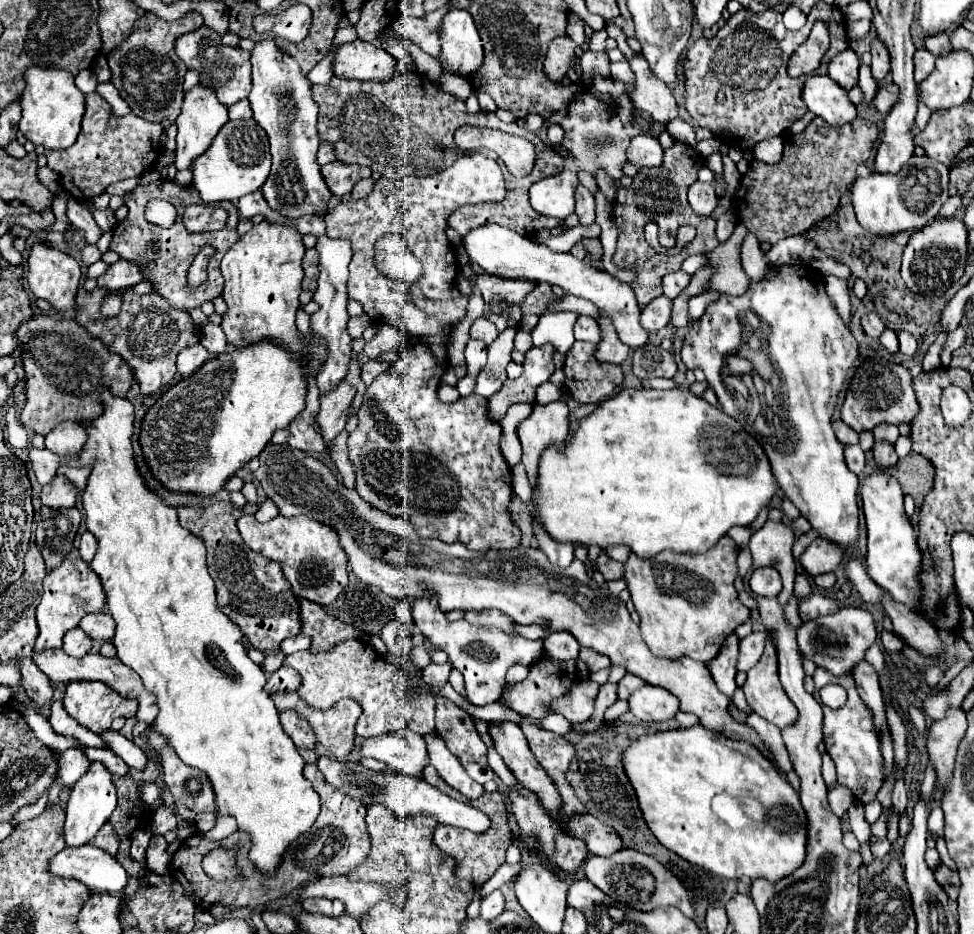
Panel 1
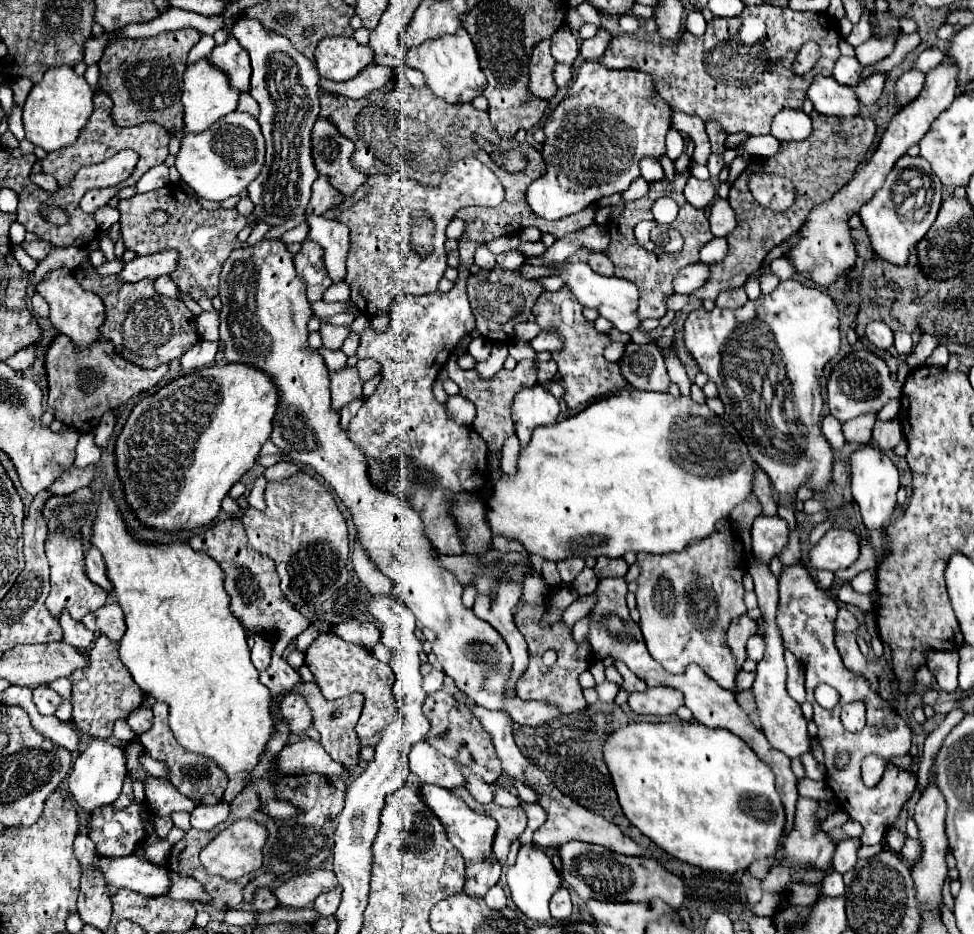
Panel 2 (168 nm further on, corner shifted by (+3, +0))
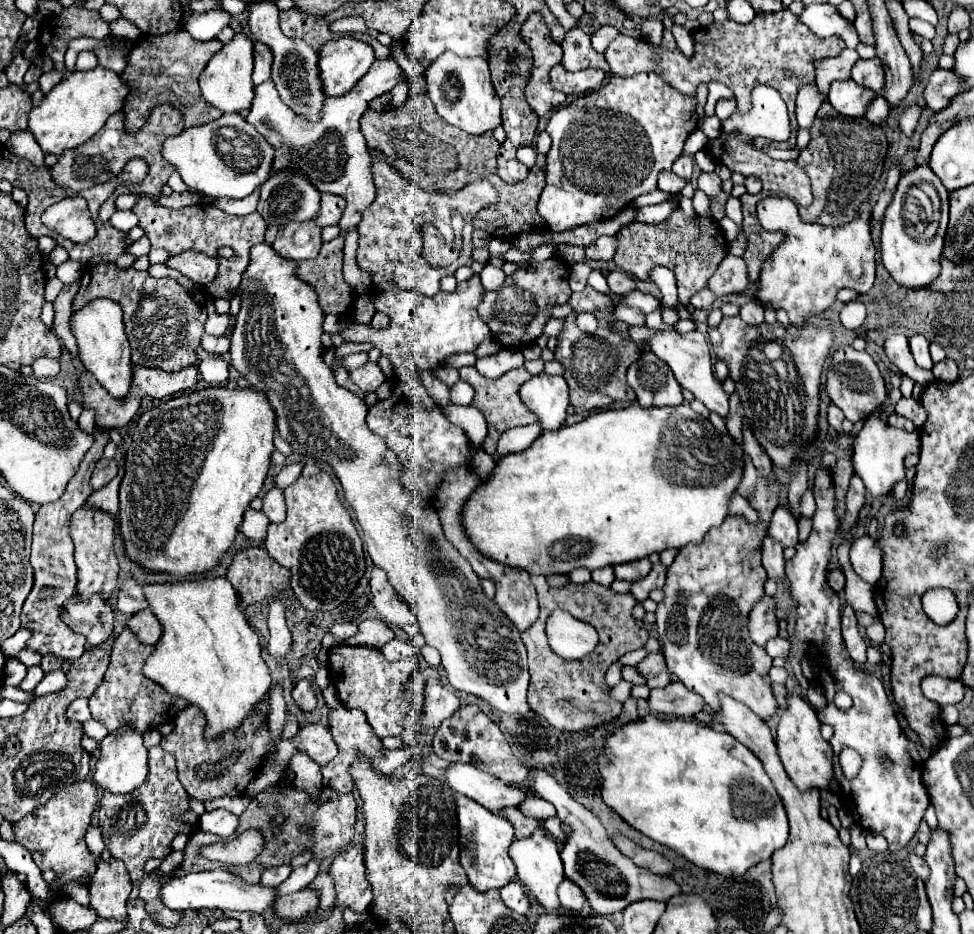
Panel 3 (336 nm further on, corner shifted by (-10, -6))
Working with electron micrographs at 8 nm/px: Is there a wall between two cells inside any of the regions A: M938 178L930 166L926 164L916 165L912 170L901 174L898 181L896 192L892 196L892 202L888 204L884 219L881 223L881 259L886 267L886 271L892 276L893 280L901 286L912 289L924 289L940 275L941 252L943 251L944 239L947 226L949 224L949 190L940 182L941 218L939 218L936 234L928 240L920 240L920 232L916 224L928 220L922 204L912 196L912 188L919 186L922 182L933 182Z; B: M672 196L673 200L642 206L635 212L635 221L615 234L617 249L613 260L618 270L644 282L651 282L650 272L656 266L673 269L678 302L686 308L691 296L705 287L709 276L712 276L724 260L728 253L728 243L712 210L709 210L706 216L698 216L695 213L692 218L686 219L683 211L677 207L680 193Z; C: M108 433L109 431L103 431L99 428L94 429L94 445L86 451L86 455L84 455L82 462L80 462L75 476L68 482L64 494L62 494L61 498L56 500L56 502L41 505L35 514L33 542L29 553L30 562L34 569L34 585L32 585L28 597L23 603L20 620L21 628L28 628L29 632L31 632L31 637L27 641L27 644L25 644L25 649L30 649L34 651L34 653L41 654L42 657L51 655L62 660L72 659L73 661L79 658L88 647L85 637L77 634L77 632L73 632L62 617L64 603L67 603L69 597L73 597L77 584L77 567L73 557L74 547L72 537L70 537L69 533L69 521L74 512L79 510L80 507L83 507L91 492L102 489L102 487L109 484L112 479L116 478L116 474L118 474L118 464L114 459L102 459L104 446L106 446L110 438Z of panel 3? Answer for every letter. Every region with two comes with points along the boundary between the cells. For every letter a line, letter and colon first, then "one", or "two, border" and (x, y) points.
A: one
B: two, border (676, 206), (668, 216), (658, 223), (635, 221)
C: two, border (101, 459), (93, 466), (89, 477), (88, 483), (93, 490)

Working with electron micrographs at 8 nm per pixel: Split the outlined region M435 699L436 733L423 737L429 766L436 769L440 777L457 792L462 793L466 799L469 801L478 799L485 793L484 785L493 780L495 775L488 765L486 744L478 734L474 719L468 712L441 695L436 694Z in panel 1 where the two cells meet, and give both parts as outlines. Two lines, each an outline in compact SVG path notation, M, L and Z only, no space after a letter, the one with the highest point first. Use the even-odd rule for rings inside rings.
M436 694L435 699L435 722L438 737L442 738L448 750L450 750L454 756L458 756L459 761L462 761L465 772L468 773L468 776L470 776L472 780L475 780L481 785L488 784L490 780L494 779L495 773L488 765L487 747L476 730L473 717L470 717L468 712L462 710L460 706L457 706L448 698Z
M438 733L427 734L423 738L426 742L429 766L436 769L448 785L462 793L469 801L484 795L484 785L478 784L468 776L462 761L448 750L442 738L438 737Z

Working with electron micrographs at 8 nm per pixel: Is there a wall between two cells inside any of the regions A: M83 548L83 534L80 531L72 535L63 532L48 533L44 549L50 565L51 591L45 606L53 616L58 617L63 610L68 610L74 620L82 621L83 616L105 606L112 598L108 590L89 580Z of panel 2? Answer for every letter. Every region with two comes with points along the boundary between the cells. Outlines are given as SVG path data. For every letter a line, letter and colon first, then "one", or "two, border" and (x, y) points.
A: one

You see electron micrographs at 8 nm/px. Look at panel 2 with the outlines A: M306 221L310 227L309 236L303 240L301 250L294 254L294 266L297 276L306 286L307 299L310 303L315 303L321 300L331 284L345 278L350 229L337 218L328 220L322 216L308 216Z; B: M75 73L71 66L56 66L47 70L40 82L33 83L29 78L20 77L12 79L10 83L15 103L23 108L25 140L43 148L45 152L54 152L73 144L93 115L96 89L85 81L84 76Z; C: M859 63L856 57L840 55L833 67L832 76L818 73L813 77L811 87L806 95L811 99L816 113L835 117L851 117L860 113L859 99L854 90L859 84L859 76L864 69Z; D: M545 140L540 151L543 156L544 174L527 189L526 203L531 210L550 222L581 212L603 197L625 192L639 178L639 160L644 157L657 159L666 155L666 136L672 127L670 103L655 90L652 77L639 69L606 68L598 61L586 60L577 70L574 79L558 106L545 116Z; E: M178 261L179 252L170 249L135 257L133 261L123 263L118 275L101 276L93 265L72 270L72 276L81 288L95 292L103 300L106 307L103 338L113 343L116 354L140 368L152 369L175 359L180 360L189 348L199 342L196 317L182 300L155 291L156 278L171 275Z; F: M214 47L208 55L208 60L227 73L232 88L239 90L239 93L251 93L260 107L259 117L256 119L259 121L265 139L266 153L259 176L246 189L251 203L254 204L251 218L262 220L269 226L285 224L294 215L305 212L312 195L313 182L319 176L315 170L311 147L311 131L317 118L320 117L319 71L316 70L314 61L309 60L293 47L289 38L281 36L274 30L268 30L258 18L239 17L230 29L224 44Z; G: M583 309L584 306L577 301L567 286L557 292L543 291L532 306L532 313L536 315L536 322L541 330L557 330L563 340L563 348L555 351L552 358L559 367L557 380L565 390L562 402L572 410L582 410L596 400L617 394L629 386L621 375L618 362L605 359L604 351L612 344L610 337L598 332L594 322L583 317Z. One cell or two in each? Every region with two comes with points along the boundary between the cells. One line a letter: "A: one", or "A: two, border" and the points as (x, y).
A: two, border (307, 237), (320, 245), (323, 251), (323, 265), (327, 275), (333, 282)
B: two, border (34, 83), (30, 87), (23, 105)
C: two, border (831, 77), (834, 77), (841, 84), (854, 88)
D: one
E: two, border (118, 274), (124, 281), (131, 282), (145, 277), (155, 279)
F: two, border (229, 34), (239, 42), (249, 56), (251, 75), (248, 91)
G: one

